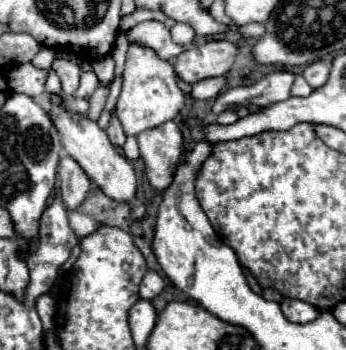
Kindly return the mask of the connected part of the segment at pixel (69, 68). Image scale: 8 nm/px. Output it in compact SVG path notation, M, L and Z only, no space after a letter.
M56 59L52 63L52 67L56 69L56 73L60 77L64 95L74 95L74 91L78 89L78 81L80 81L80 67L70 61L64 61L64 59Z

